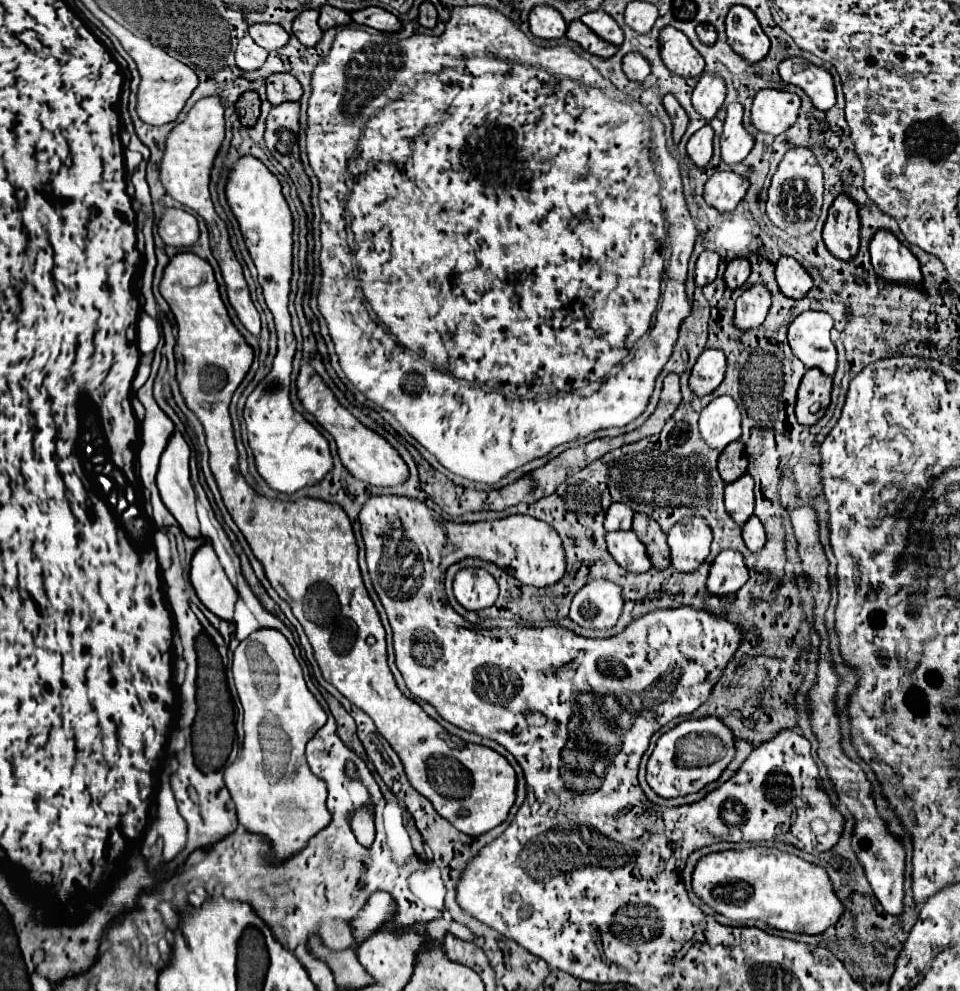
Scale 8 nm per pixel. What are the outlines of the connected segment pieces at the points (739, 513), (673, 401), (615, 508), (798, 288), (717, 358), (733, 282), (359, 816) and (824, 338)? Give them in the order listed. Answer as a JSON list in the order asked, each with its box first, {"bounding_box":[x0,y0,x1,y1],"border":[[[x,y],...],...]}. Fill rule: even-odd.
[{"bounding_box":[724,473,754,525],"border":[[[748,473],[742,475],[738,481],[728,483],[724,489],[726,511],[736,521],[736,525],[744,525],[748,521],[748,517],[754,515],[754,493],[752,493],[752,489],[754,489],[754,481]]]},{"bounding_box":[648,373,682,433],"border":[[[668,373],[666,379],[664,379],[664,389],[662,389],[662,395],[660,395],[660,403],[658,403],[656,411],[648,419],[656,433],[662,431],[666,419],[676,411],[680,399],[682,399],[682,395],[680,395],[680,379],[678,379],[676,373]]]},{"bounding_box":[604,503,634,531],"border":[[[614,503],[614,505],[610,505],[610,509],[606,511],[604,529],[606,529],[606,531],[628,531],[630,525],[632,525],[632,515],[634,515],[634,511],[632,511],[628,505]]]},{"bounding_box":[776,257,812,299],"border":[[[780,257],[776,263],[776,281],[780,291],[792,299],[802,299],[812,287],[812,277],[792,257]]]},{"bounding_box":[690,349,726,397],"border":[[[706,349],[690,375],[690,391],[696,397],[706,397],[710,395],[724,379],[724,371],[726,371],[726,357],[722,351],[718,349]]]},{"bounding_box":[724,257,750,289],"border":[[[738,257],[738,259],[728,263],[726,273],[724,273],[724,281],[726,281],[728,289],[738,289],[746,283],[748,275],[750,275],[750,263],[746,259]]]},{"bounding_box":[352,801,374,845],"border":[[[366,801],[352,813],[352,831],[362,845],[370,845],[374,841],[374,821],[372,821],[372,805]]]},{"bounding_box":[788,311,836,375],"border":[[[806,311],[800,313],[790,329],[788,341],[792,353],[808,367],[816,367],[826,375],[834,375],[836,371],[836,347],[830,339],[832,317],[822,311]]]}]

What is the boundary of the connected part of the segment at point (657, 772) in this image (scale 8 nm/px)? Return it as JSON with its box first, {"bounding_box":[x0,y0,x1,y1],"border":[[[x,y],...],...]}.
{"bounding_box":[646,717,734,797],"border":[[[704,717],[682,721],[658,739],[656,749],[648,759],[646,781],[652,787],[652,791],[660,797],[682,797],[688,793],[696,793],[708,783],[716,781],[720,773],[726,769],[726,765],[732,761],[732,757],[734,737],[720,719]]]}

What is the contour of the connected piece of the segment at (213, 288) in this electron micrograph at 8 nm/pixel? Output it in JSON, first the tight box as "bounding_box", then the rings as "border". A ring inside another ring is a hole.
{"bounding_box":[160,253,516,835],"border":[[[178,253],[176,257],[170,259],[168,267],[164,269],[160,293],[168,301],[178,323],[178,341],[174,351],[176,379],[186,405],[196,413],[196,417],[204,425],[206,445],[210,449],[210,467],[216,477],[222,499],[226,503],[226,509],[230,511],[232,519],[244,533],[256,559],[264,565],[270,585],[290,605],[294,617],[304,627],[314,647],[314,657],[320,665],[324,679],[332,683],[350,703],[360,707],[374,721],[378,733],[398,753],[410,785],[434,805],[438,815],[448,819],[458,831],[466,835],[482,835],[498,827],[508,817],[516,799],[516,771],[500,753],[482,745],[466,743],[446,733],[446,729],[438,725],[432,717],[428,717],[426,711],[416,701],[404,697],[402,691],[398,689],[394,675],[388,667],[386,633],[384,633],[380,615],[364,587],[362,573],[358,567],[358,545],[352,533],[352,525],[348,517],[344,517],[344,509],[340,509],[340,505],[332,505],[312,497],[302,497],[298,501],[272,501],[258,495],[246,483],[244,477],[238,477],[238,451],[236,451],[236,439],[234,439],[228,405],[230,405],[232,393],[242,383],[242,379],[246,377],[254,361],[254,351],[246,343],[246,339],[240,335],[240,331],[234,327],[228,315],[228,309],[218,291],[214,269],[210,267],[208,261],[200,259],[194,253]],[[368,637],[374,637],[376,643],[368,645],[366,643]]]}

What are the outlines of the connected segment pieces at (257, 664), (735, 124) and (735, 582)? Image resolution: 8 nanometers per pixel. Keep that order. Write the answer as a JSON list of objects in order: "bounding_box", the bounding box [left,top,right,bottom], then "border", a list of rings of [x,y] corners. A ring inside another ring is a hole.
[{"bounding_box":[224,627,330,859],"border":[[[264,627],[250,633],[240,641],[232,659],[232,673],[244,707],[246,737],[242,755],[226,769],[224,781],[234,799],[242,827],[264,835],[274,847],[274,857],[286,859],[298,853],[308,839],[330,821],[326,785],[310,773],[304,759],[304,745],[326,723],[326,713],[308,691],[292,645],[278,629]],[[282,737],[290,741],[290,757],[288,763],[284,763],[284,771],[280,771],[282,777],[274,779],[266,771],[264,751],[278,747],[280,741],[284,741]]]},{"bounding_box":[720,103,754,165],"border":[[[740,103],[728,105],[724,131],[720,137],[720,147],[722,147],[722,161],[726,165],[744,161],[750,149],[754,147],[754,137],[742,127],[742,105]]]},{"bounding_box":[706,549,748,597],"border":[[[726,549],[714,559],[706,587],[708,593],[722,597],[736,593],[746,581],[748,581],[748,569],[742,555],[732,549]]]}]

